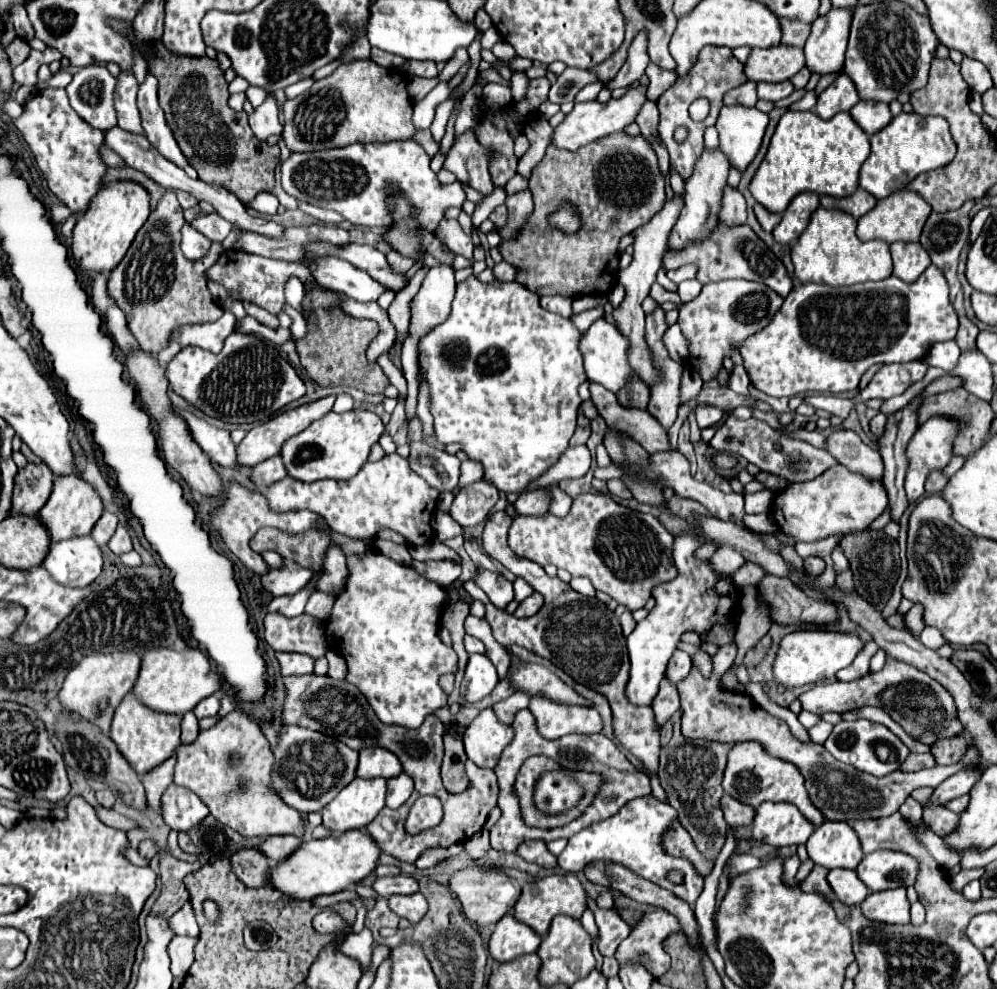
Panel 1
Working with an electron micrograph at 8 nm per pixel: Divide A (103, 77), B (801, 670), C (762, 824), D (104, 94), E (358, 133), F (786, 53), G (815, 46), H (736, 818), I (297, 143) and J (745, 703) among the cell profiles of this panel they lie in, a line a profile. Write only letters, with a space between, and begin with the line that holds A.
A D
B
C
E I
F
G
H
J

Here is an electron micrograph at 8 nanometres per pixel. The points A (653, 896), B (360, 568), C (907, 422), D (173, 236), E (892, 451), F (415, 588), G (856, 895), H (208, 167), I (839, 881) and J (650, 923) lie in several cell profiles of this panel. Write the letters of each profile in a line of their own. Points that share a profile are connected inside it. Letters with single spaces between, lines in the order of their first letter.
A
B F
C E
D
G I
H
J

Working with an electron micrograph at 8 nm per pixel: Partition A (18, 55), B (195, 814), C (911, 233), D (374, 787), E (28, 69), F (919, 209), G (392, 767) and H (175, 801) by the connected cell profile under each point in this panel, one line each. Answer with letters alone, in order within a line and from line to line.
A
B H
C F
D
E
G

